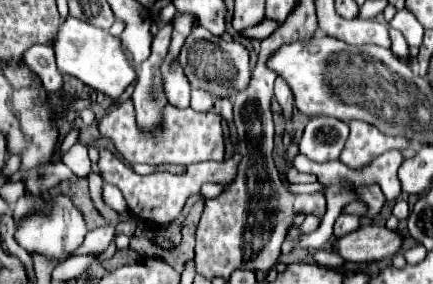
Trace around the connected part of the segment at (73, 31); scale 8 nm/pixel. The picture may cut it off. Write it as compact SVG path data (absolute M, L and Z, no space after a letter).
M69 17L59 27L57 41L53 47L55 47L55 55L57 55L57 67L61 73L69 73L69 75L81 79L85 85L109 95L111 99L117 99L137 77L137 71L135 71L127 51L123 49L121 39L113 37L111 33L107 33L99 27L93 27L85 21Z

